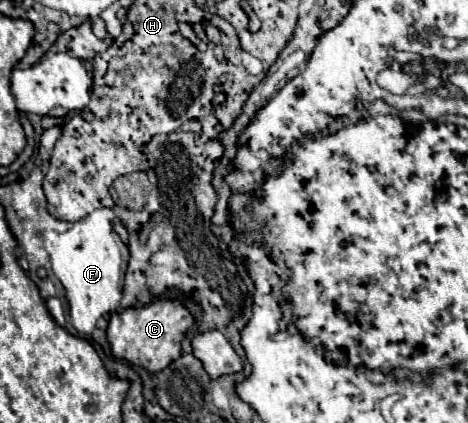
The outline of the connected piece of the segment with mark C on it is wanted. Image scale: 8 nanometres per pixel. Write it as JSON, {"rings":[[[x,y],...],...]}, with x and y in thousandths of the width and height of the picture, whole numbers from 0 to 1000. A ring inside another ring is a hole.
{"rings":[[[344,700],[318,723],[271,728],[259,742],[241,742],[229,775],[229,804],[246,846],[306,865],[318,879],[340,879],[387,842],[387,804],[412,766],[408,738],[382,709]]]}

